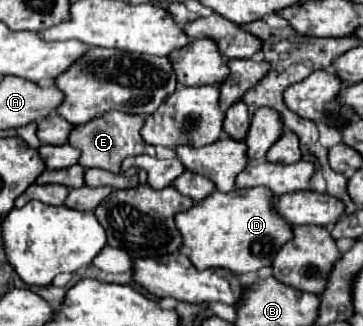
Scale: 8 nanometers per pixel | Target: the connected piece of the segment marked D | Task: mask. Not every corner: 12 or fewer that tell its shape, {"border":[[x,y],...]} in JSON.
{"border":[[266,187],[176,215],[198,269],[272,265],[292,227]]}

